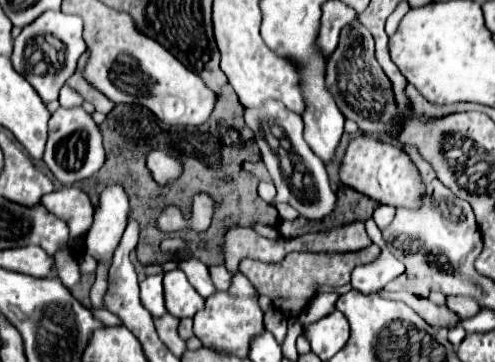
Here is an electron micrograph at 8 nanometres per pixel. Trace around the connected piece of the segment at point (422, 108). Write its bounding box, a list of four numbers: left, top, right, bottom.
[407,84,459,117]

